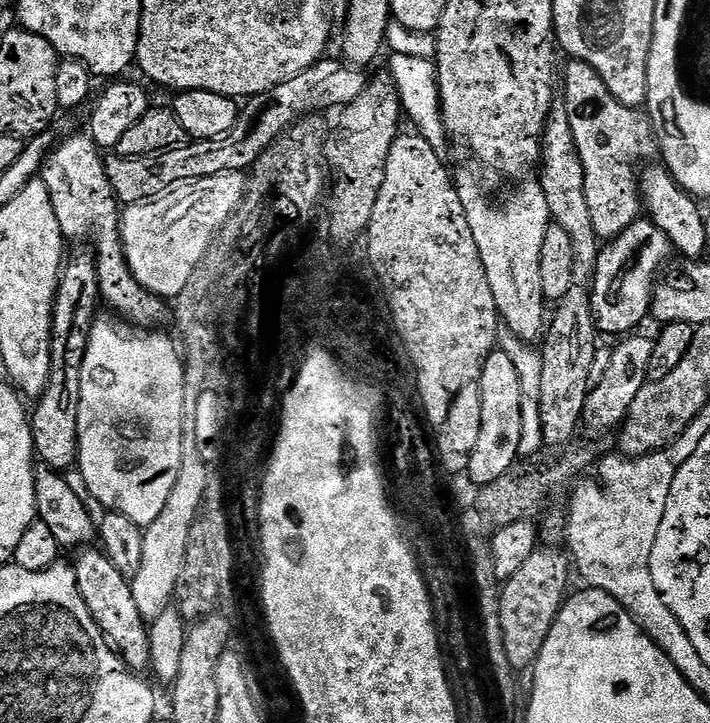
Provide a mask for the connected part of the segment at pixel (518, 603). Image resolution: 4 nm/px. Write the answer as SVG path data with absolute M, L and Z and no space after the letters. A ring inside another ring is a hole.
M537 550L503 585L501 596L502 638L505 642L506 657L515 670L531 669L540 657L546 634L554 626L556 616L566 599L564 592L564 568L556 561L555 551Z

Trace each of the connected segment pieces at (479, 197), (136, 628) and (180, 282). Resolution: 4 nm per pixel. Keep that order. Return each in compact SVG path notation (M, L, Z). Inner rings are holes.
M461 179L458 187L462 206L466 210L466 222L470 222L474 242L478 242L478 254L482 254L482 266L486 266L486 278L490 278L490 290L494 290L494 302L500 312L501 321L506 325L507 331L520 340L536 342L546 332L546 312L544 316L546 301L542 294L542 266L540 265L542 242L546 242L546 230L554 221L550 214L550 205L546 202L546 194L542 194L539 179L528 179L523 181L525 184L505 204L491 204L472 180Z
M84 550L74 560L78 594L82 594L82 602L90 610L94 622L102 630L102 634L115 648L120 659L133 670L147 669L152 663L150 652L149 625L138 614L138 606L134 602L134 590L130 580L121 574L114 562L103 550Z
M234 172L193 180L173 188L163 196L149 200L147 204L130 204L123 209L120 218L120 237L124 243L124 257L134 278L143 288L150 290L155 296L165 298L175 298L182 293L190 274L194 273L194 268L210 248L211 240L242 202L245 177L245 173Z

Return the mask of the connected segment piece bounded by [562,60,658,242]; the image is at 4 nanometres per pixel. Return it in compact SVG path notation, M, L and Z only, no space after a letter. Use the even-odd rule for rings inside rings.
M572 60L569 61L568 64L565 70L564 67L562 70L562 84L564 80L564 100L562 100L562 106L567 111L567 117L570 118L571 133L574 134L576 149L582 158L582 170L586 178L586 206L590 206L590 222L594 222L594 230L596 231L597 237L599 237L601 241L607 242L615 240L618 234L622 234L622 230L626 230L634 221L641 219L642 197L640 195L640 182L636 167L638 167L643 160L648 160L651 156L655 157L658 152L658 145L656 143L656 136L653 134L652 124L641 109L626 107L618 102L618 100L610 94L610 90L607 90L606 84L602 81L602 78L599 78L597 71L594 70L593 67L588 66L580 60Z

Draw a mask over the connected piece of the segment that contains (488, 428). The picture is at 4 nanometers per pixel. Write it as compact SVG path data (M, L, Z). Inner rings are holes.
M501 350L492 352L482 370L482 431L478 433L478 446L466 473L473 485L498 482L502 474L517 467L519 460L516 459L522 456L519 450L522 439L521 395L518 369L510 362L509 355Z

